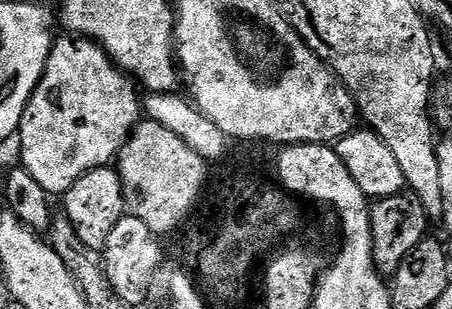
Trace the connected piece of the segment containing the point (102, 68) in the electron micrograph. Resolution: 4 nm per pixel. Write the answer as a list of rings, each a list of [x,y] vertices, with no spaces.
[[[62,35],[59,41],[57,38],[57,40],[51,44],[50,54],[48,55],[46,66],[42,72],[42,78],[39,79],[38,85],[34,89],[34,94],[30,96],[30,102],[24,111],[22,122],[16,134],[16,141],[22,144],[21,168],[26,169],[28,175],[32,175],[32,179],[36,179],[36,183],[40,183],[40,187],[44,187],[44,191],[47,195],[55,195],[54,193],[64,195],[70,190],[72,183],[76,183],[76,179],[80,179],[84,174],[93,169],[109,166],[111,162],[117,158],[118,152],[122,149],[122,144],[128,140],[131,131],[138,126],[138,122],[143,116],[143,113],[139,86],[111,61],[109,55],[106,54],[96,42],[89,41],[86,37]]]

